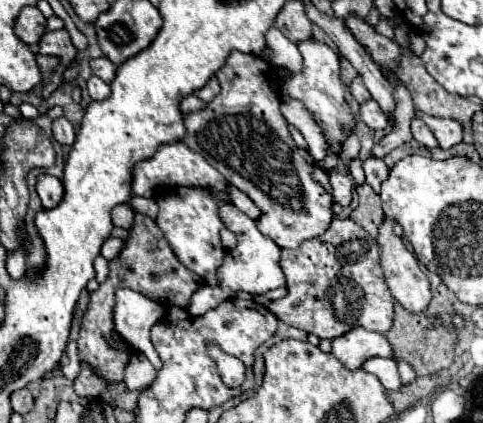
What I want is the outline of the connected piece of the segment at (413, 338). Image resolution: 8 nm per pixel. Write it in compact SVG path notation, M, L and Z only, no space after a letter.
M400 305L394 311L394 323L390 331L386 333L386 339L390 341L394 353L408 361L416 375L434 375L440 369L446 369L454 361L454 345L456 345L456 333L444 325L440 325L436 319L428 319L426 315L410 315Z

